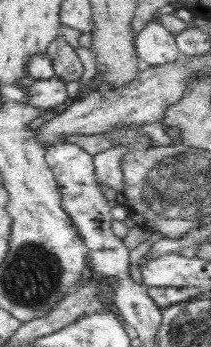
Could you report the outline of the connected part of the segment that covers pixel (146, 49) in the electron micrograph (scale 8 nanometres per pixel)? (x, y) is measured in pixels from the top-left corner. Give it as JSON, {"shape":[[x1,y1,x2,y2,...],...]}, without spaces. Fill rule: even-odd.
{"shape":[[156,18,136,35,136,54,138,59,150,66,171,63,180,56,174,33,158,23]]}

